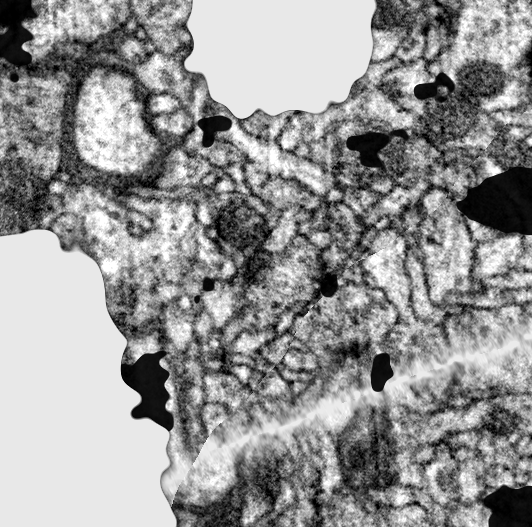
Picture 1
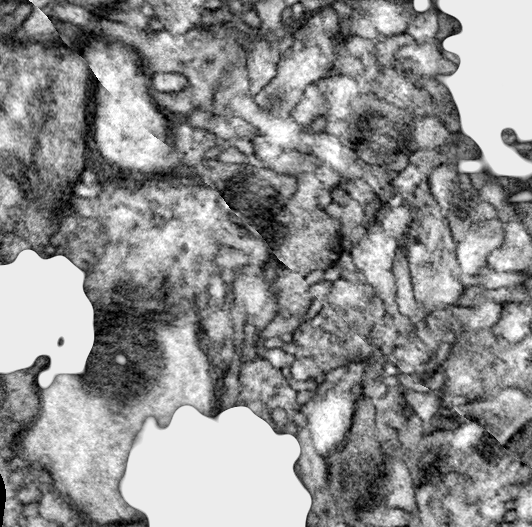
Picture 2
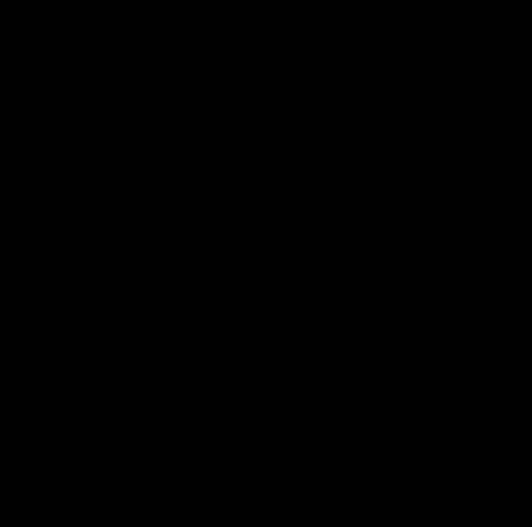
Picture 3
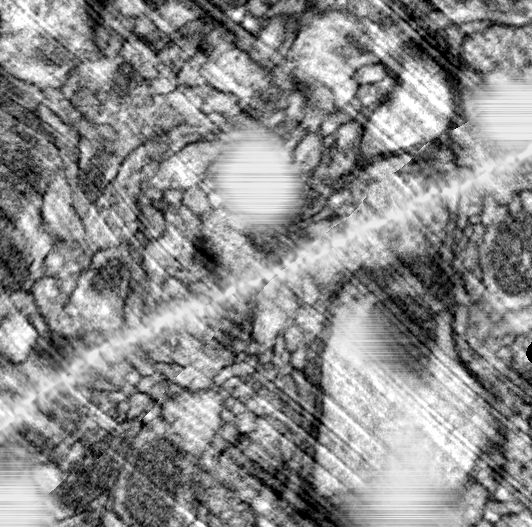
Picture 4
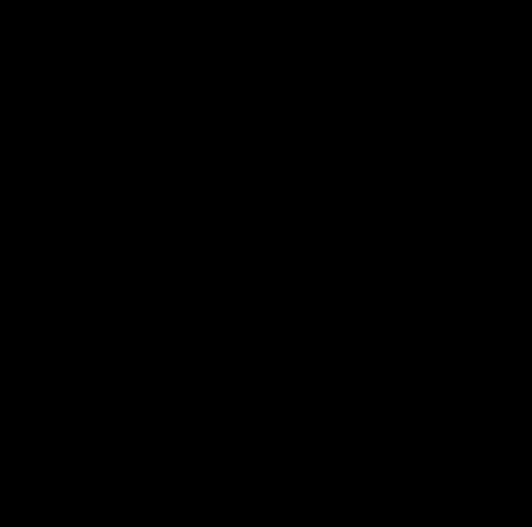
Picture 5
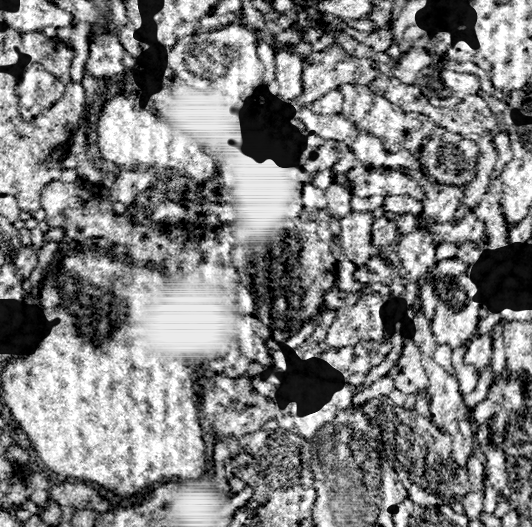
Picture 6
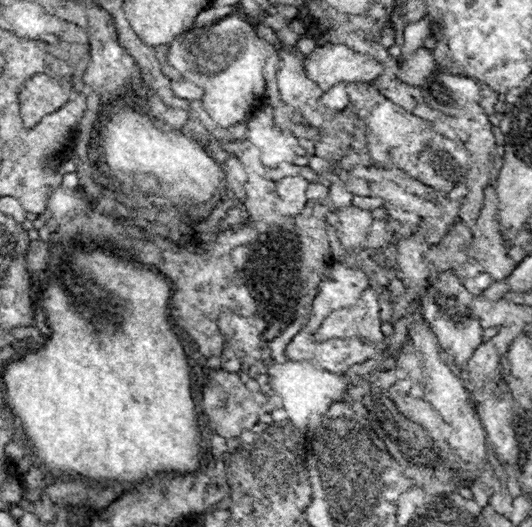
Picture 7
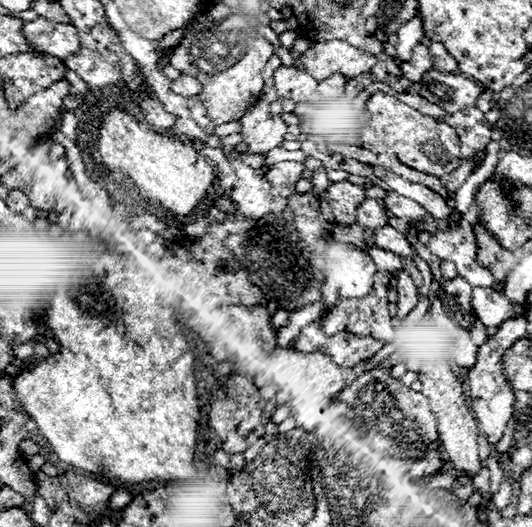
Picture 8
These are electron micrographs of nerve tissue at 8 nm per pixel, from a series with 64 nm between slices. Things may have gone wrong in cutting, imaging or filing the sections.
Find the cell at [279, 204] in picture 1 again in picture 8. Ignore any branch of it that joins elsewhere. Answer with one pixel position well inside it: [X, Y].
[267, 134]

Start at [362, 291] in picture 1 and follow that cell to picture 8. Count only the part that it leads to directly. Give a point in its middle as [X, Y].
[373, 317]

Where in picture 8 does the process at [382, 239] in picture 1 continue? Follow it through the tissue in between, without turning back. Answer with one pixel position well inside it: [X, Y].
[371, 214]

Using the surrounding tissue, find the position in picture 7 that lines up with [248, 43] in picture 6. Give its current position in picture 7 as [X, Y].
[247, 37]

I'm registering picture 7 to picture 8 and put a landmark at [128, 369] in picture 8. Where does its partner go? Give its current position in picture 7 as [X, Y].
[119, 360]

